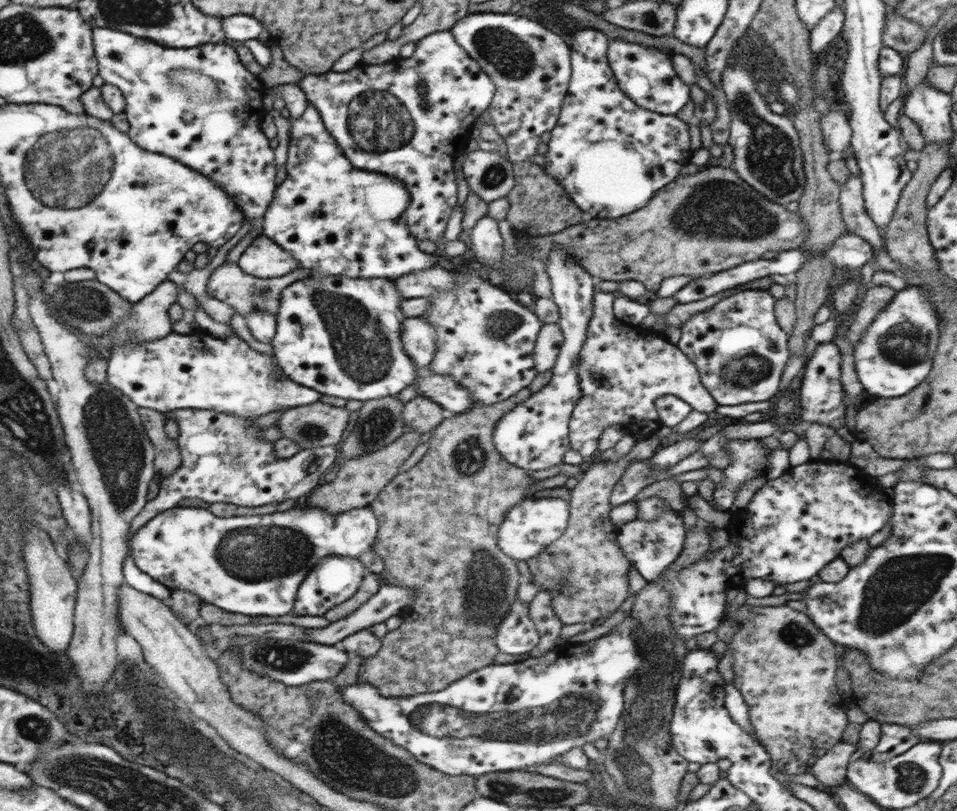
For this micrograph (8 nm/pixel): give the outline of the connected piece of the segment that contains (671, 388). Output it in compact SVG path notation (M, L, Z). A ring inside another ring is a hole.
M594 291L594 316L588 323L586 340L579 352L577 373L581 395L569 420L569 440L571 450L582 457L594 454L604 429L612 425L630 430L636 442L647 435L654 435L662 426L655 407L659 396L677 396L698 412L711 413L717 410L718 404L704 388L696 365L658 330L645 330L643 326L631 326L618 320L613 314L614 300L611 292Z

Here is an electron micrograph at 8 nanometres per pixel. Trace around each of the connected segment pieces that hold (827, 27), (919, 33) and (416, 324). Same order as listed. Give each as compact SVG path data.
M837 4L834 5L828 14L824 15L810 30L810 48L812 52L824 52L830 42L843 31L845 21L845 9Z
M888 8L887 19L882 37L883 46L900 52L914 52L925 40L924 28L920 23L902 18L892 8Z
M421 317L407 318L402 322L401 341L406 354L413 358L413 363L424 372L435 355L434 327Z

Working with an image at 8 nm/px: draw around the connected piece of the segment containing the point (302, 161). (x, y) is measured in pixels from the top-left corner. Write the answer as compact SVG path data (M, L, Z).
M306 107L298 120L289 120L286 180L276 188L269 212L264 216L263 236L287 250L297 260L297 268L305 268L311 278L347 276L354 278L397 279L438 266L438 258L426 254L406 227L404 213L410 206L410 193L404 183L390 176L364 172L347 160L335 138L326 130L317 108Z

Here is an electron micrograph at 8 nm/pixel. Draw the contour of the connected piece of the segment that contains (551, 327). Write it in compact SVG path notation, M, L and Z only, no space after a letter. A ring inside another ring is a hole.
M558 323L543 325L535 340L533 350L535 369L538 373L547 370L552 372L562 343L563 332Z

